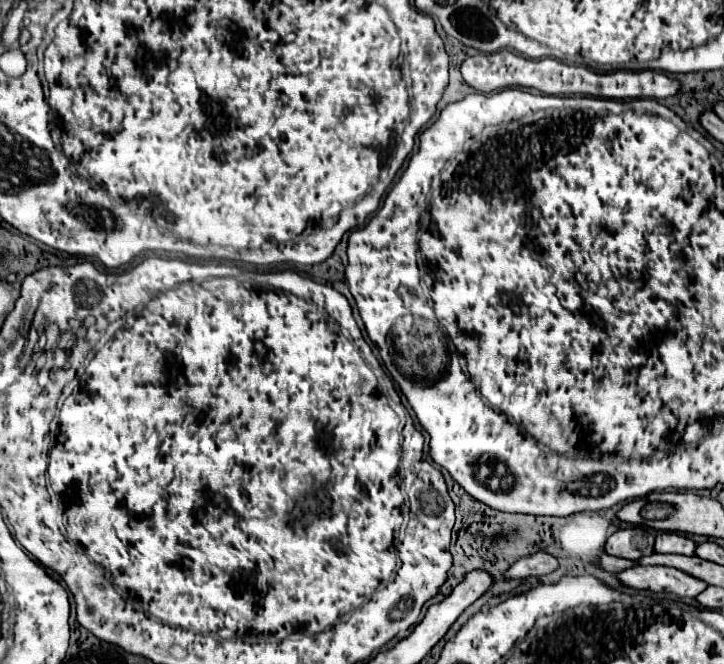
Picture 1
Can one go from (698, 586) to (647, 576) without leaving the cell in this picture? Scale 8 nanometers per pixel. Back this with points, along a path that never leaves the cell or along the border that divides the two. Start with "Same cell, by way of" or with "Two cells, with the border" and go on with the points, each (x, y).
Same cell, by way of (683, 583)

